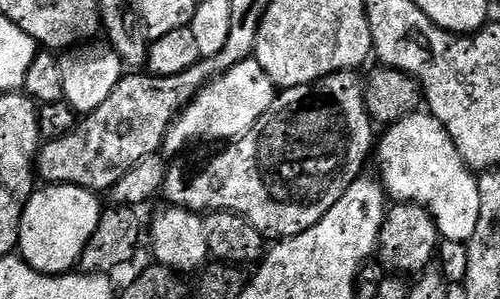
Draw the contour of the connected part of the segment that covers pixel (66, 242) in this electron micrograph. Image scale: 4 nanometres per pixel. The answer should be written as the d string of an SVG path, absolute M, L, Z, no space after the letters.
M44 185L36 189L27 201L27 207L23 209L21 224L19 225L19 245L18 253L23 261L30 264L35 270L42 274L65 274L68 273L78 263L79 257L83 254L85 244L97 232L101 205L94 193L89 190L82 190L80 186L52 186Z

